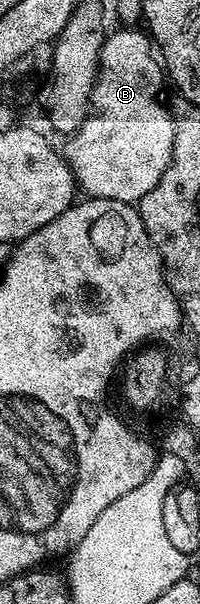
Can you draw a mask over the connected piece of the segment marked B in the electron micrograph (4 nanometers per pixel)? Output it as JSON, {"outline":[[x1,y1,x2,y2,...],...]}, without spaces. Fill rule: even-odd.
{"outline":[[138,28,122,29,126,30,118,30,115,34,113,31,106,35,98,82,94,86,93,96,90,97,93,113,84,120,84,124,75,134,65,139,64,157,74,174,77,189,81,193,83,190,83,195,136,204,144,196,148,196,148,192,152,192,156,184,160,184,164,172,170,169,170,161,174,159,174,115,171,107,167,103,165,106,154,95,162,90,164,66,152,49,149,33,141,29,134,30]]}

